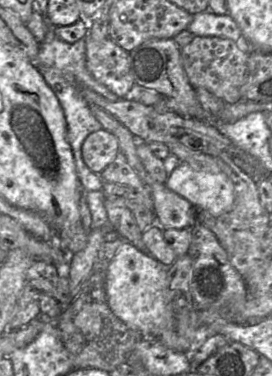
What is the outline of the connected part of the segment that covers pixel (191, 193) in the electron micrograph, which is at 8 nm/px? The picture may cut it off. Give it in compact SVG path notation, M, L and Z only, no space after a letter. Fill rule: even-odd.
M185 162L168 175L165 185L214 216L229 211L235 199L234 185L226 174L196 171Z

